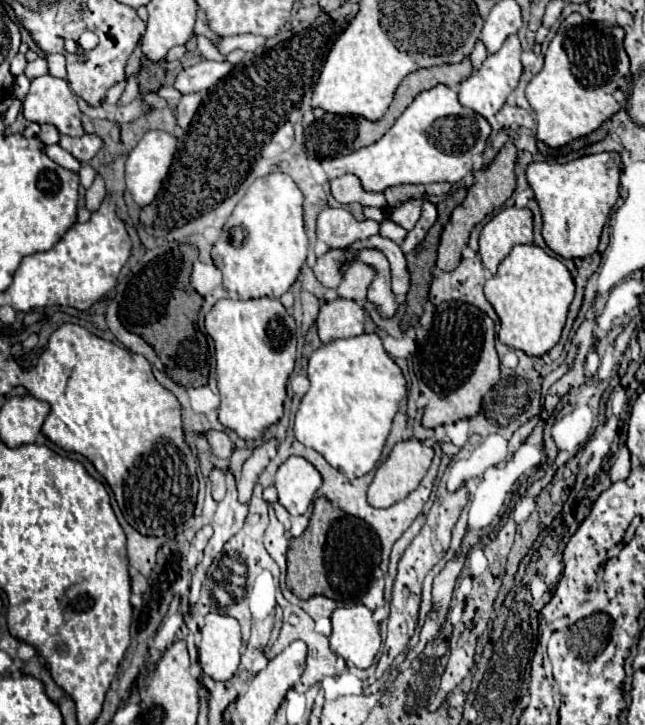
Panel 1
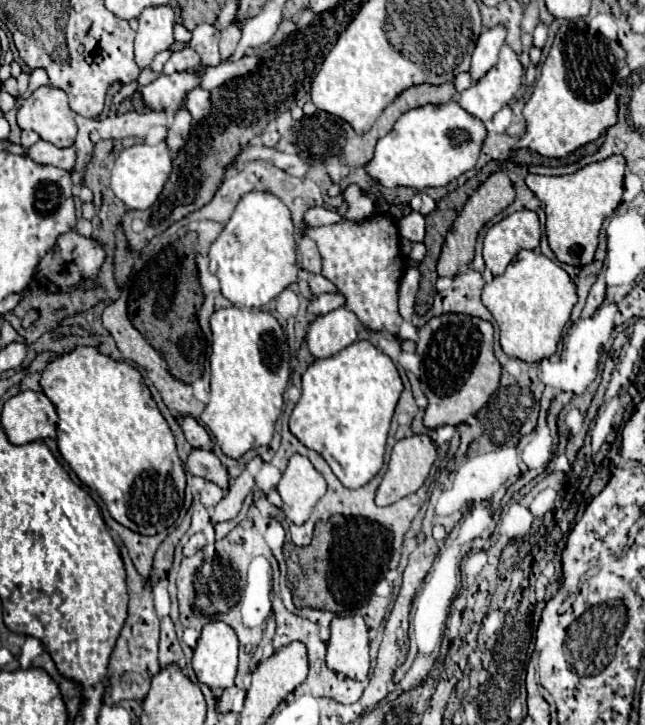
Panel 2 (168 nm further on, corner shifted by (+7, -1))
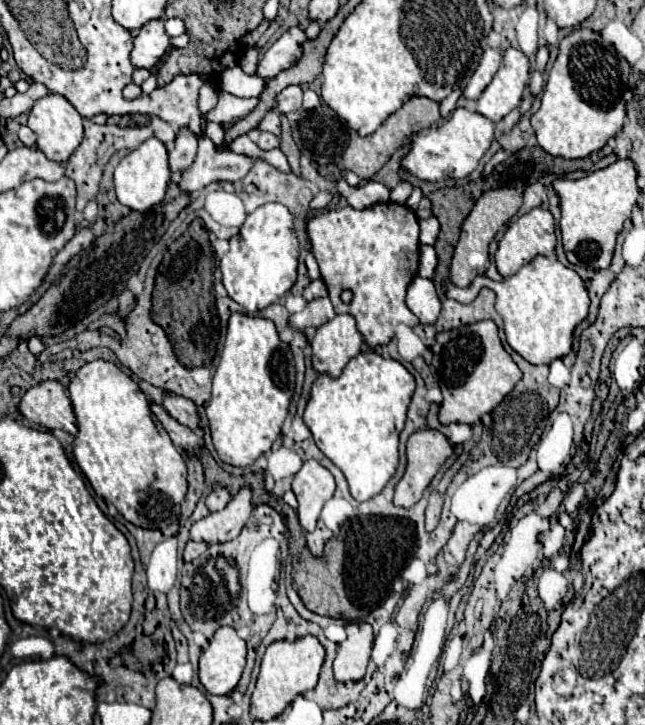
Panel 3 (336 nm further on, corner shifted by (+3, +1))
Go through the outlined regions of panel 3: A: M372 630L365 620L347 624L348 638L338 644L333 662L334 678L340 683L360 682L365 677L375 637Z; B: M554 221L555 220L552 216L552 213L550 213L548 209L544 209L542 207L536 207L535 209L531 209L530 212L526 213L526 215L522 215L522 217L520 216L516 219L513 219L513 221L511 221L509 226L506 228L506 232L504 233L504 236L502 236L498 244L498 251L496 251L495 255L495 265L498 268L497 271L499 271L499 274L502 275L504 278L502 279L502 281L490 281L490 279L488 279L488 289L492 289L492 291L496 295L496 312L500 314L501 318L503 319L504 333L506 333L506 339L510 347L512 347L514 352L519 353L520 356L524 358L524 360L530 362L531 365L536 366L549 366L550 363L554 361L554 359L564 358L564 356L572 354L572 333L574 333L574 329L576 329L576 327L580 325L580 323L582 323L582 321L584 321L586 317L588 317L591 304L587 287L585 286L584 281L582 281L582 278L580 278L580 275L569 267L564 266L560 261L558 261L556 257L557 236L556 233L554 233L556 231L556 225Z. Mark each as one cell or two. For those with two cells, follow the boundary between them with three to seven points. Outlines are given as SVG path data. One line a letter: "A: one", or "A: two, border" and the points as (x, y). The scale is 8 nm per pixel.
A: one
B: two, border (555, 256), (537, 254), (513, 274), (504, 277)

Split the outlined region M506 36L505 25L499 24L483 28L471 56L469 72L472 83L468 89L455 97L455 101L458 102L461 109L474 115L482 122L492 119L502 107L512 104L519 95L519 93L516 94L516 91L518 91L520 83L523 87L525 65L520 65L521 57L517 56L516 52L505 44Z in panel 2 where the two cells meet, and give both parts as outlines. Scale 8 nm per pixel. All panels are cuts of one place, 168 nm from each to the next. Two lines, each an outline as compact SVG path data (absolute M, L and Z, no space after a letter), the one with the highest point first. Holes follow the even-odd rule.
M493 25L490 28L483 28L480 32L476 46L472 52L471 64L469 67L472 82L478 81L492 69L499 60L499 51L507 36L505 25Z
M503 45L499 51L499 60L496 65L492 66L492 69L487 71L481 79L472 82L468 89L457 94L455 101L458 102L461 109L464 109L470 115L474 115L482 122L492 119L502 107L510 105L516 100L519 95L519 93L516 94L516 91L518 91L520 83L523 87L525 65L520 65L520 60L522 60L521 57L517 56L510 46Z

